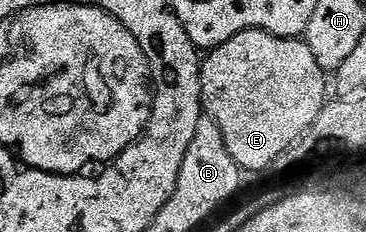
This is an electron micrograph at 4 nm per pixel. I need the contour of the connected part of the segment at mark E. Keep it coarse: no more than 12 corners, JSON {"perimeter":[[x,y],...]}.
{"perimeter":[[258,28],[202,59],[201,103],[264,173],[325,109],[304,39]]}

